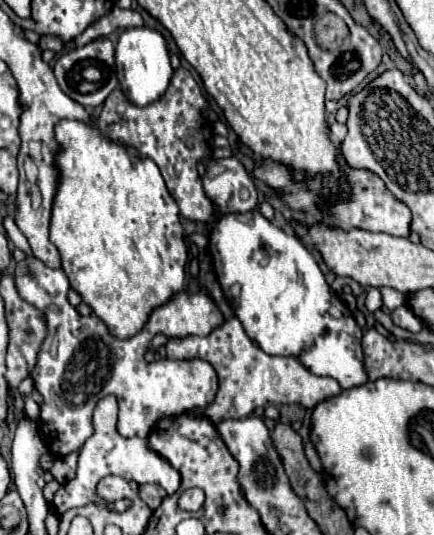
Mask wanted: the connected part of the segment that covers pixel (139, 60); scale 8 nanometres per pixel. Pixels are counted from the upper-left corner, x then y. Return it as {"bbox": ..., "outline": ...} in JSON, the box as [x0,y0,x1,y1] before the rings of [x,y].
{"bbox":[115,27,173,105],"outline":[[[133,27],[125,29],[119,37],[119,43],[115,47],[115,63],[117,63],[117,77],[123,87],[123,93],[131,97],[131,103],[135,105],[149,105],[151,101],[157,101],[173,75],[173,67],[169,61],[169,51],[165,37],[151,27]]]}

